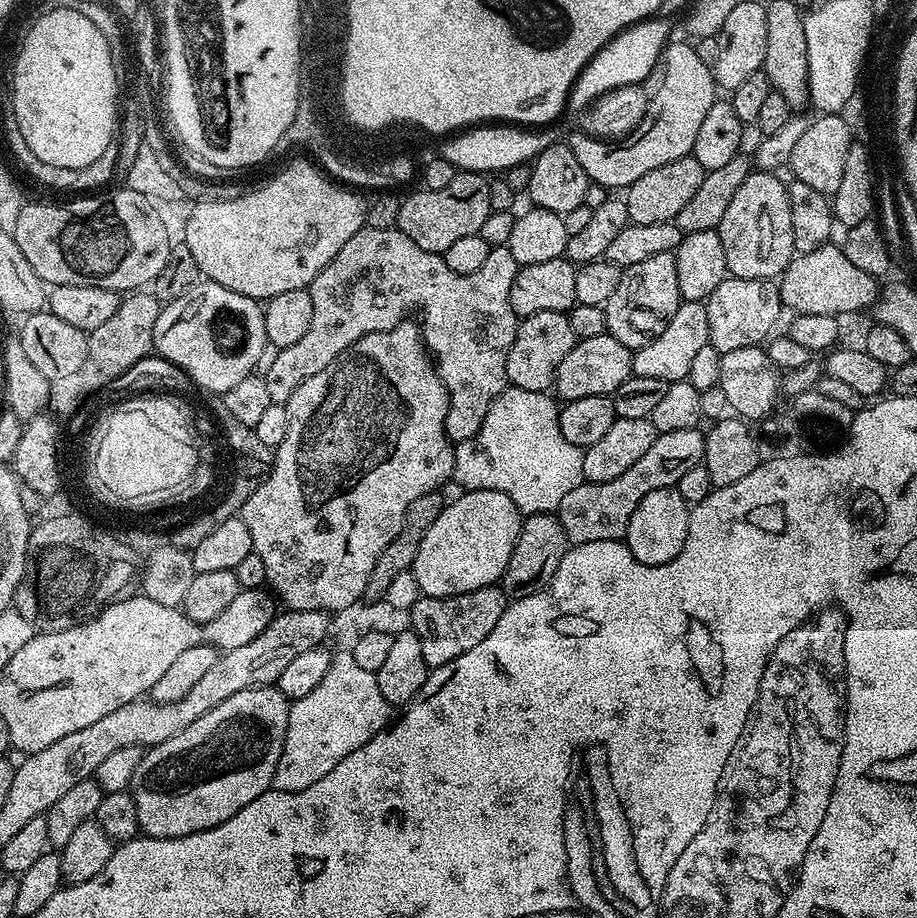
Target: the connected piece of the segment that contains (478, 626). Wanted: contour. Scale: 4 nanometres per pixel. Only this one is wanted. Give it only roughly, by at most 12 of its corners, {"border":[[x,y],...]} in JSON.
{"border":[[496,584],[421,595],[410,628],[429,669],[446,666],[498,626]]}

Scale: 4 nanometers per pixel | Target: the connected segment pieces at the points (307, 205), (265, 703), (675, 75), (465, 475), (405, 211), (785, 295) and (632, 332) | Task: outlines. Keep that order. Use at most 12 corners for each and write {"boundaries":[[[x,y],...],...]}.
{"boundaries":[[[292,164],[189,211],[201,277],[266,302],[365,227],[359,191]],[[242,690],[151,745],[145,837],[234,818],[272,788],[290,701]],[[691,43],[664,50],[645,116],[619,142],[567,137],[591,183],[627,190],[691,153],[718,99]],[[507,387],[455,483],[555,513],[585,483],[548,392]],[[457,171],[450,186],[400,201],[396,227],[444,253],[492,213],[490,180]],[[829,242],[779,277],[785,309],[871,309],[882,288]],[[675,255],[624,269],[607,335],[638,349],[681,302]]]}

